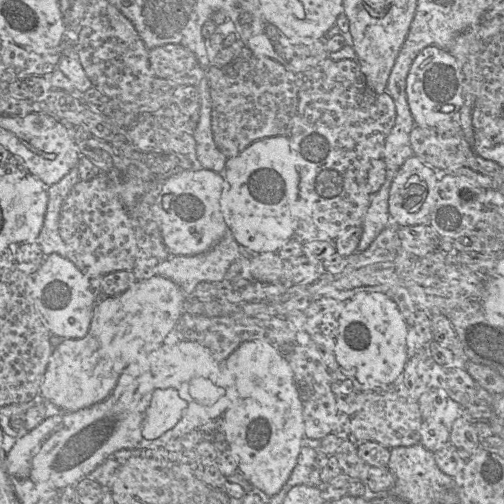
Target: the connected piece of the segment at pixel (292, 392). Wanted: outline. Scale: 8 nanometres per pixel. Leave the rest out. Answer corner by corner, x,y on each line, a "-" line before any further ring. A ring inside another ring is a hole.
263,340
242,342
224,361
229,372
229,400
223,413
223,432
235,458
236,472
255,489
267,496
277,494
291,475
303,446
304,421
302,403
297,392
292,369
286,357
270,343

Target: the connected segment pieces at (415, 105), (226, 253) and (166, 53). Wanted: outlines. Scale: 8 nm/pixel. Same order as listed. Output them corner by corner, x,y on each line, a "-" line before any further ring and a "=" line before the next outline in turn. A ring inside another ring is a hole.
435,45
424,48
410,67
406,80
406,96
410,112
418,126
435,128
437,124
446,120
458,121
464,100
462,72
456,58
449,51
-
444,105
453,105
454,110
444,113
=
230,230
208,251
195,255
170,256
161,259
156,265
157,275
164,276
176,283
186,296
193,296
194,289
202,281
218,282
225,278
229,266
241,255
239,244
=
166,44
149,51
149,63
156,78
176,79
194,73
197,59
193,52
179,44

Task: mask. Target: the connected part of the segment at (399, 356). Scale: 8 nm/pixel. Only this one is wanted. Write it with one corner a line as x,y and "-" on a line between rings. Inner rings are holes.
362,292
345,302
338,317
335,355
339,367
361,387
387,386
399,379
408,361
409,327
398,305
383,293

